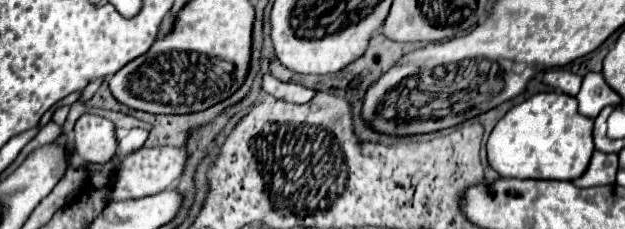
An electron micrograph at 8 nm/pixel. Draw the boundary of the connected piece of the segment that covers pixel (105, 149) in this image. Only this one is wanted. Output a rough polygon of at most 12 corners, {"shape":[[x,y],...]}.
{"shape":[[94,114],[74,126],[84,162],[106,164],[116,154],[114,124]]}

